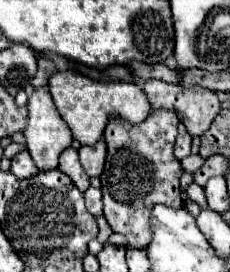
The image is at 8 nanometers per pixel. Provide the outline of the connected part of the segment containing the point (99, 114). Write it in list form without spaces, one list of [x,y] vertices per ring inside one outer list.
[[[66,70],[50,76],[48,90],[62,120],[68,124],[72,136],[86,146],[102,140],[110,116],[116,114],[122,120],[128,120],[130,124],[140,124],[152,112],[144,90],[136,82],[94,82],[82,74]]]

